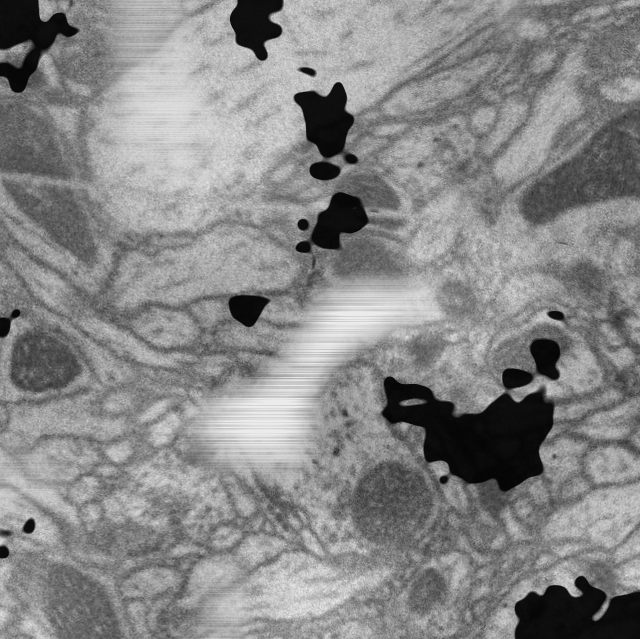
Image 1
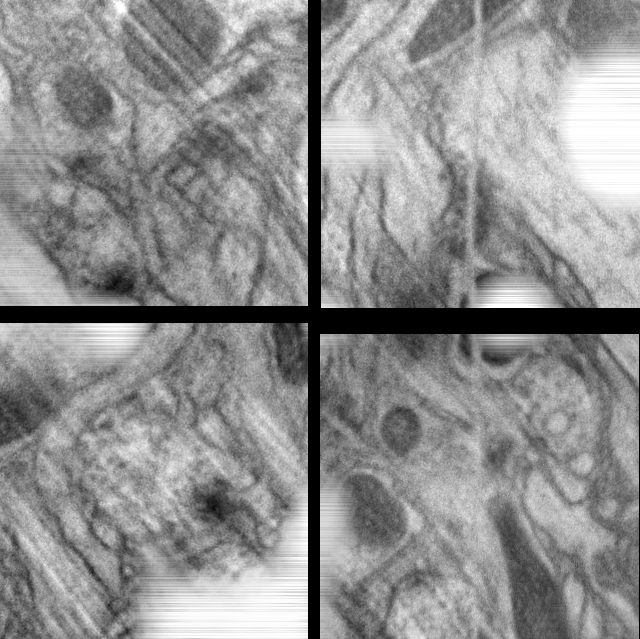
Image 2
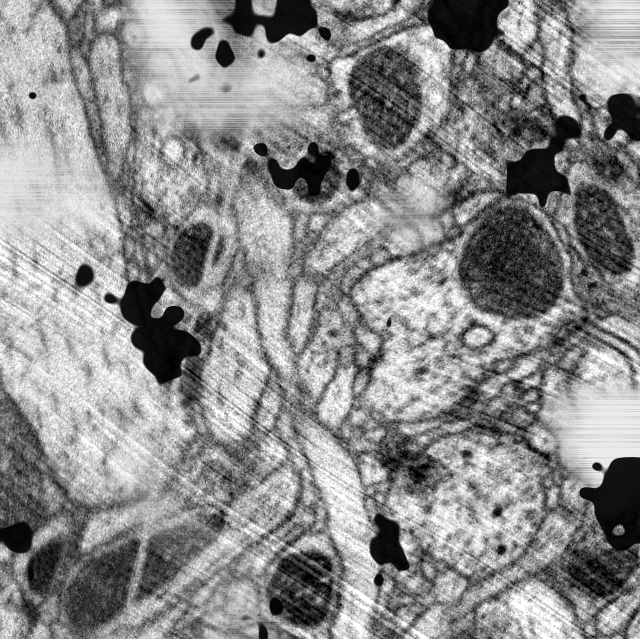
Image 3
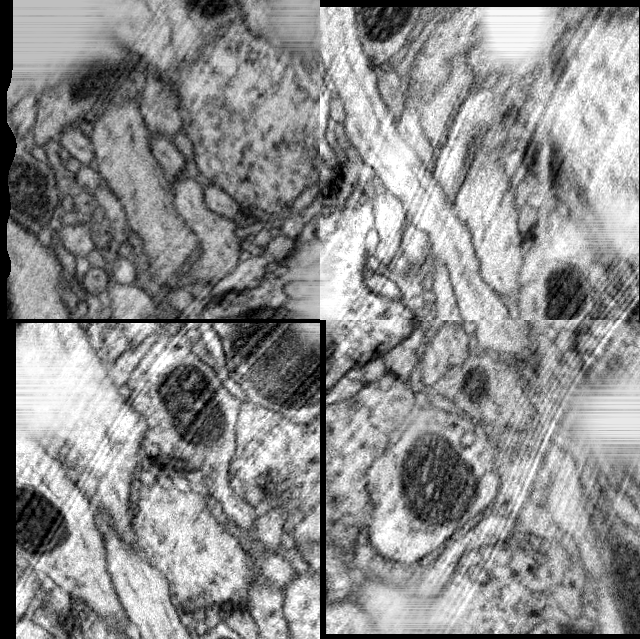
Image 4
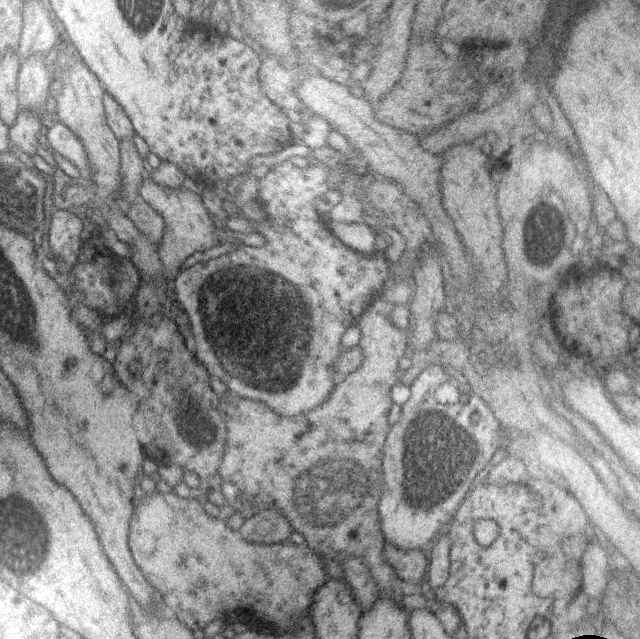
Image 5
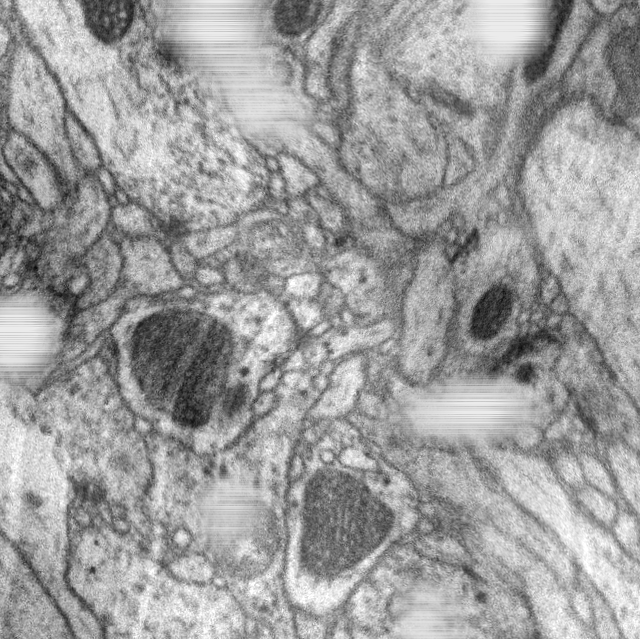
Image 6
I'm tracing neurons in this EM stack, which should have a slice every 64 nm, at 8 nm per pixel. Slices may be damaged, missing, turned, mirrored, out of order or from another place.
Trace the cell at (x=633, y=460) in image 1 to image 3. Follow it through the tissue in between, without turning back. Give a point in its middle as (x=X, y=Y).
(x=514, y=21)

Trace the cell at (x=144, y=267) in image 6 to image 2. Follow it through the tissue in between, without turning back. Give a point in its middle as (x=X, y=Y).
(x=104, y=561)

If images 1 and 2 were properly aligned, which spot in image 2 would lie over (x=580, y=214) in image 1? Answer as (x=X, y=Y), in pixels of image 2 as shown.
(x=497, y=555)

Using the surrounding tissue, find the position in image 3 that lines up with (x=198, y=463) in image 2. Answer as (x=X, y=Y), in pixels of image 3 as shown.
(x=426, y=512)

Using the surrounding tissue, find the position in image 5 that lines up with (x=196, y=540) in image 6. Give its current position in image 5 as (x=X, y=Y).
(x=269, y=501)

